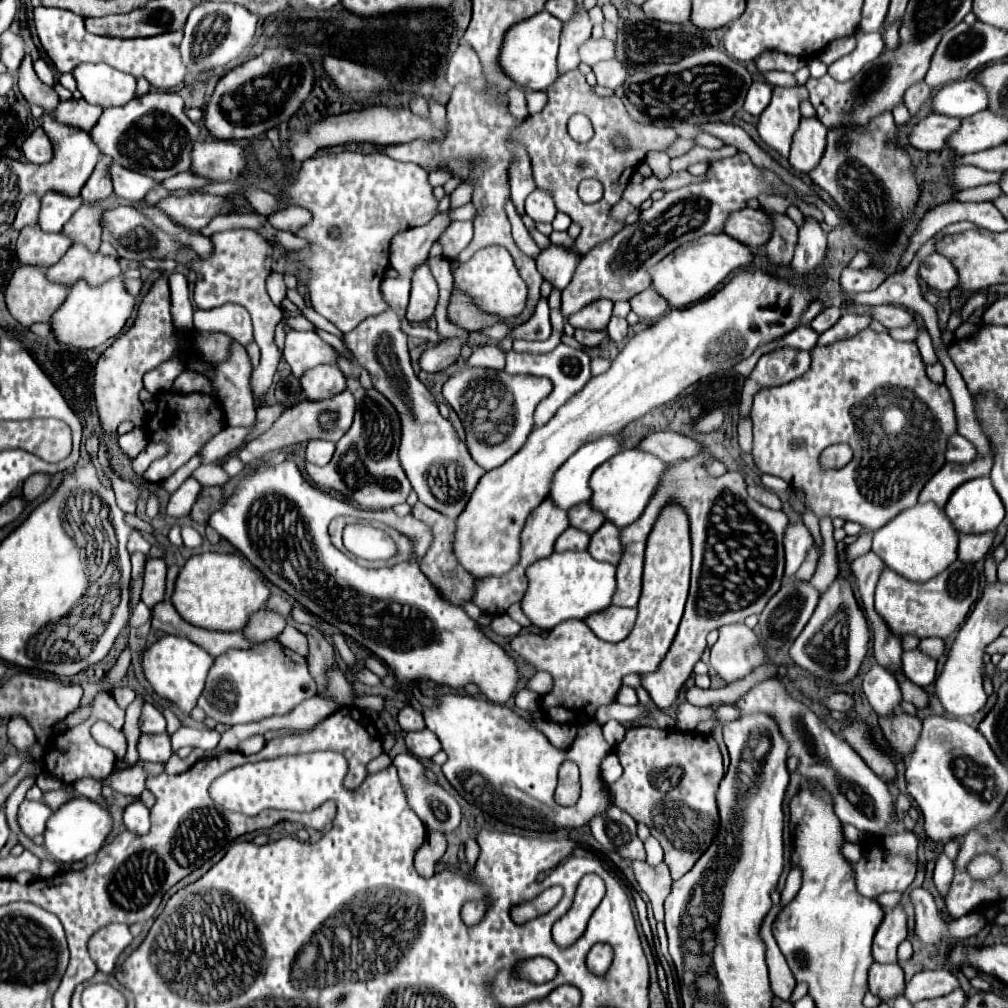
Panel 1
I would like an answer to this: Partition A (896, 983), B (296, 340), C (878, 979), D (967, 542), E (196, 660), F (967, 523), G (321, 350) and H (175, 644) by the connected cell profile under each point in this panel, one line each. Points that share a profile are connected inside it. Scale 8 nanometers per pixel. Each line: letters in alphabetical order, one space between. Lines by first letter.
A C
B G
D
E H
F

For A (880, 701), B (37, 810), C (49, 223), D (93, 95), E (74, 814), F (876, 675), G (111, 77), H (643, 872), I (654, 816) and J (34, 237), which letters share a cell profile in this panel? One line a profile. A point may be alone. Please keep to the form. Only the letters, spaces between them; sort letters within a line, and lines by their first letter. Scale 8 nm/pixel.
A F
B
C
D G
E
H
I
J

